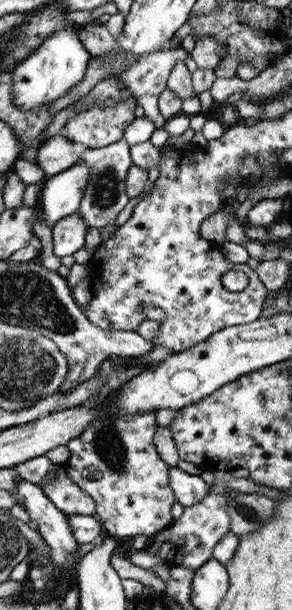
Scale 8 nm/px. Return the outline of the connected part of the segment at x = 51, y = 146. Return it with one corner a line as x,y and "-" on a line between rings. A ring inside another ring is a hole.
59,133
42,142
36,163
51,177
76,164
80,156
79,146

